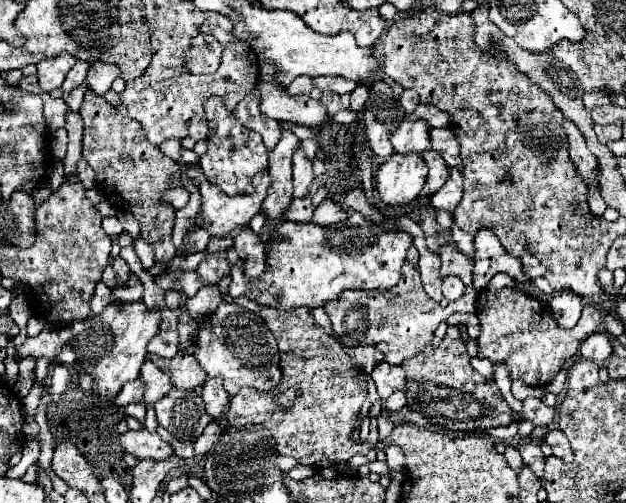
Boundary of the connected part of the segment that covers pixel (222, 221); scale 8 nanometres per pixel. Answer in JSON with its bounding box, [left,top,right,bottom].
[185,166,270,237]

